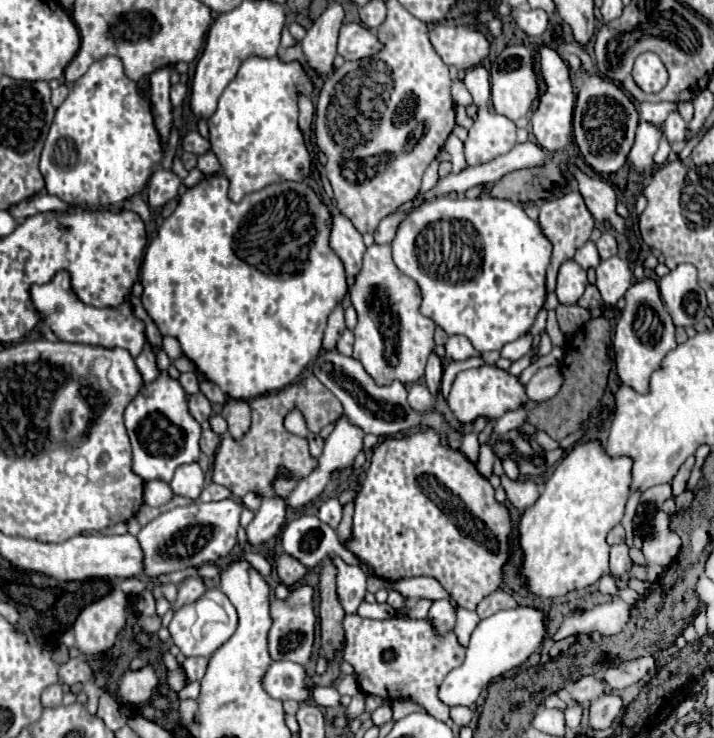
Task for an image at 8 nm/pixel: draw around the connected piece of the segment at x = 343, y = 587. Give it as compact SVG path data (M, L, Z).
M334 557L334 563L338 567L338 599L346 613L356 613L366 595L366 575L358 565L350 567L340 557Z

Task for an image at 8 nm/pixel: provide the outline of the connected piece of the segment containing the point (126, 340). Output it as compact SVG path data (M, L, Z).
M60 271L50 283L34 285L32 287L34 307L44 315L44 325L48 325L60 341L68 343L84 343L104 349L126 349L132 357L138 357L146 345L146 325L144 321L136 319L132 313L130 303L124 303L118 309L96 309L84 305L72 291L70 291L70 275Z

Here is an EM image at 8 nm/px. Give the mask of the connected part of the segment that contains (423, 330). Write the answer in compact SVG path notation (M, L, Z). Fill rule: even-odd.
M372 245L364 253L364 265L350 287L350 301L358 313L354 329L354 359L358 359L366 373L378 385L390 385L392 381L416 383L424 377L424 367L434 351L436 323L420 313L420 287L404 275L394 259L390 245Z

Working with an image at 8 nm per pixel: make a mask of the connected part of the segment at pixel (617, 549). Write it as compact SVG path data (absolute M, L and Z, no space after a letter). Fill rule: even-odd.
M622 541L620 545L614 545L610 549L610 567L612 567L612 573L614 575L620 575L622 581L618 581L616 585L618 587L626 587L628 579L632 579L632 575L628 573L628 567L630 567L629 547L626 545L626 541Z

